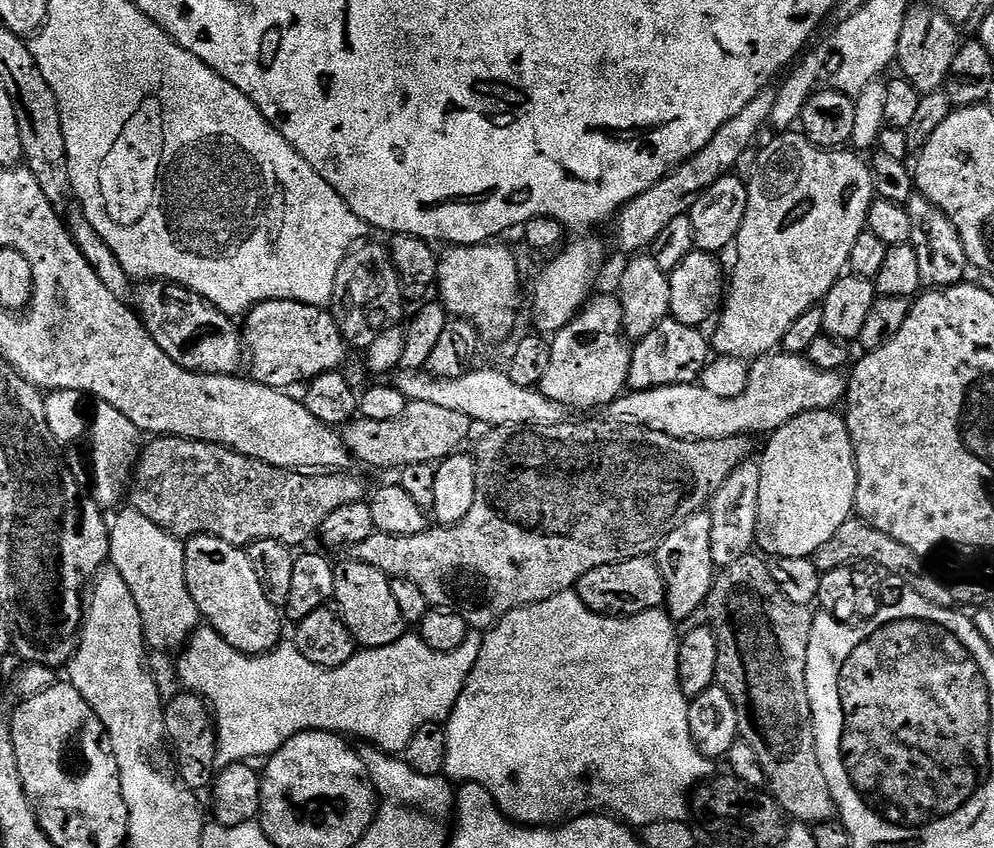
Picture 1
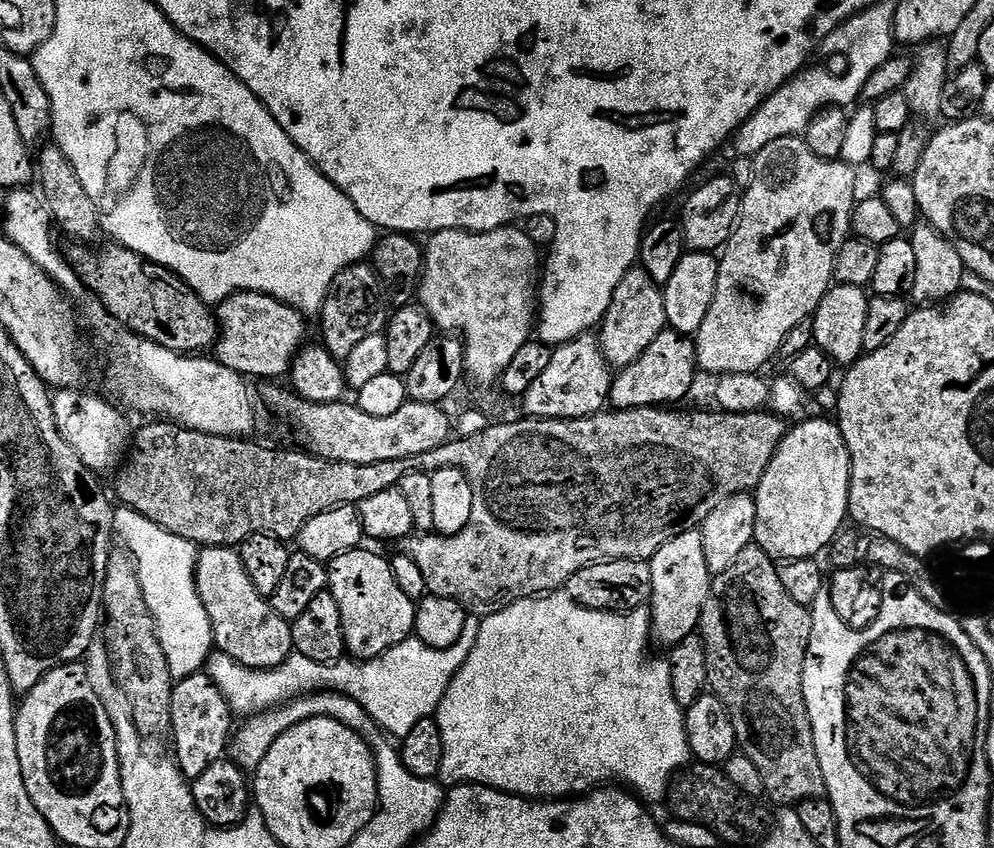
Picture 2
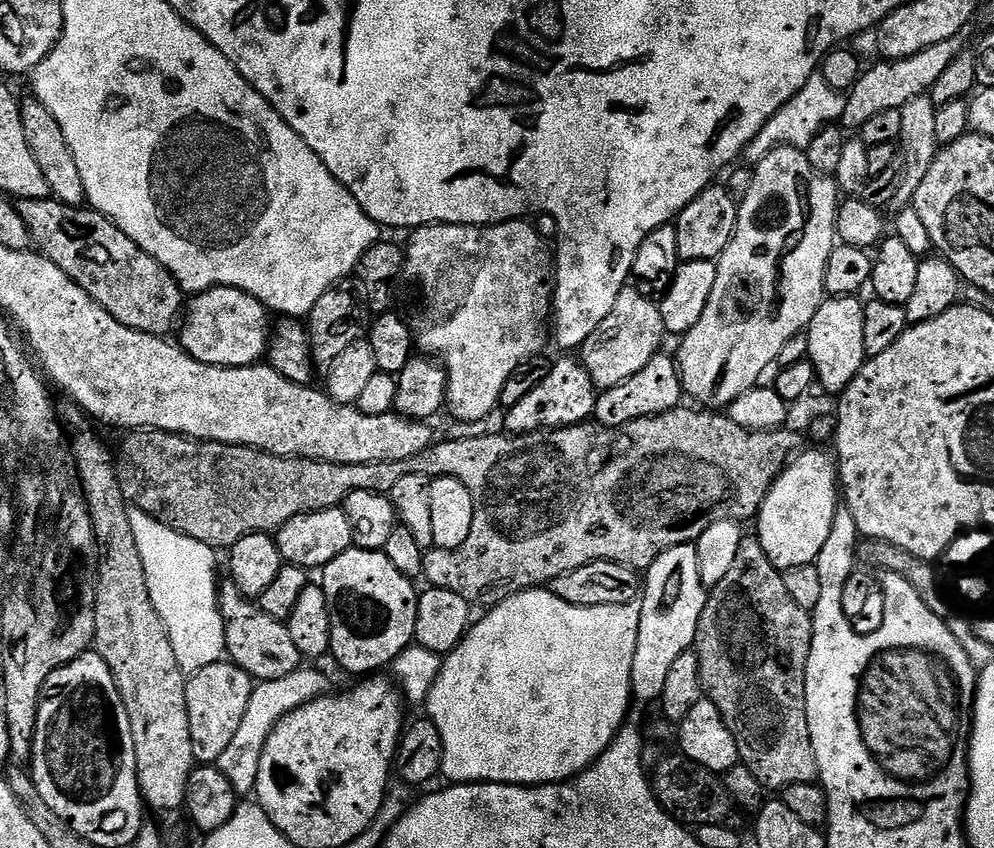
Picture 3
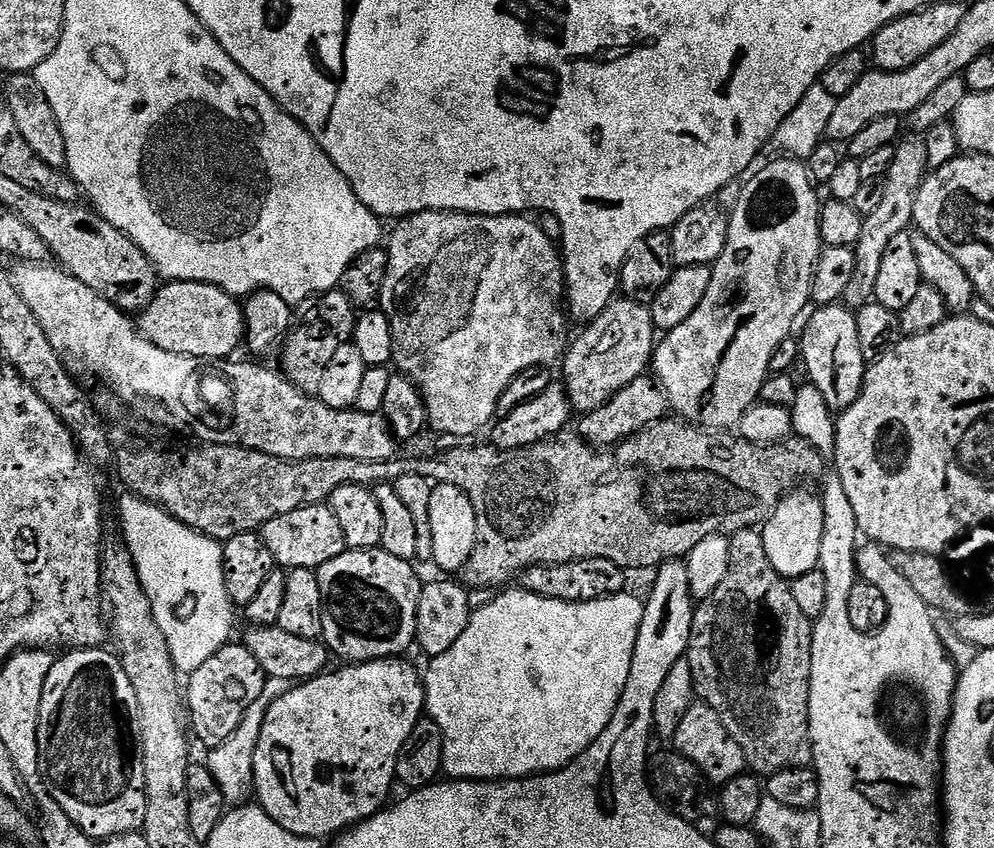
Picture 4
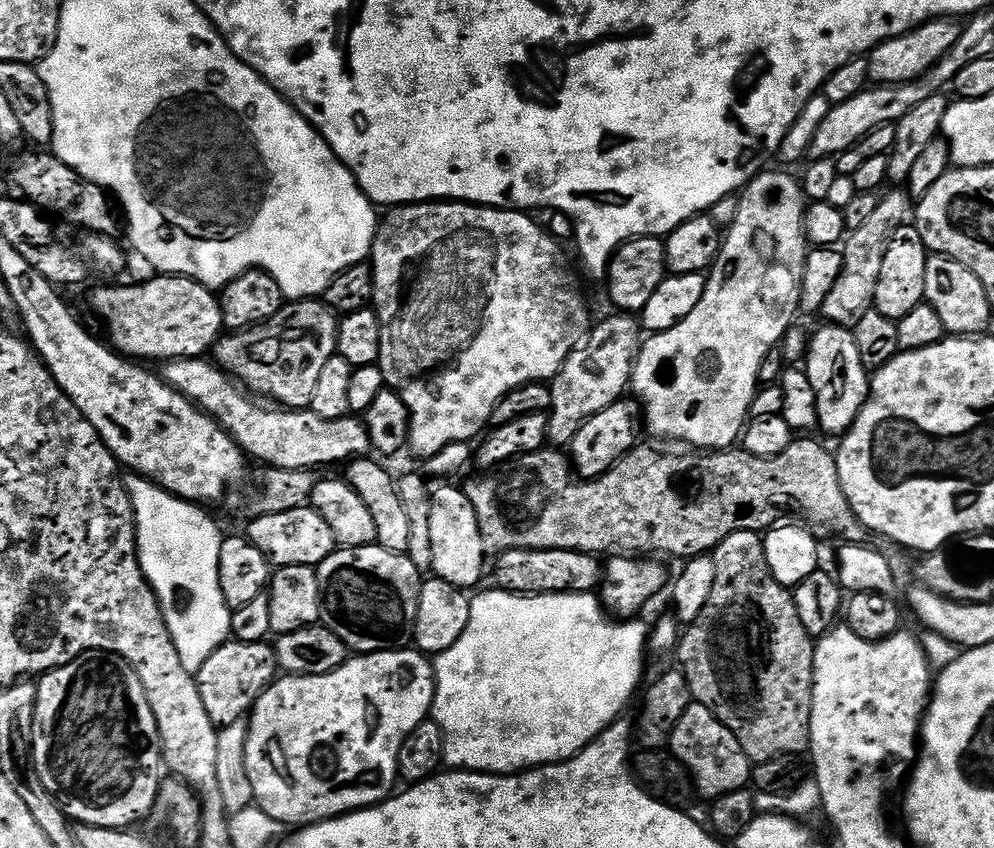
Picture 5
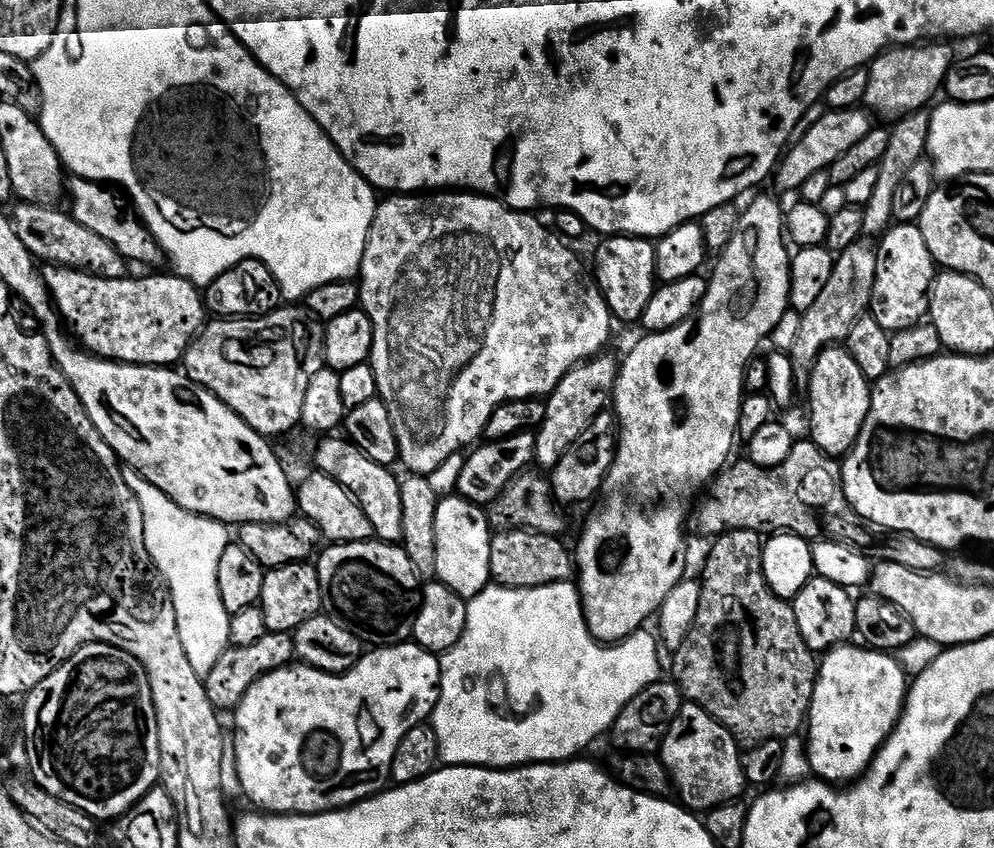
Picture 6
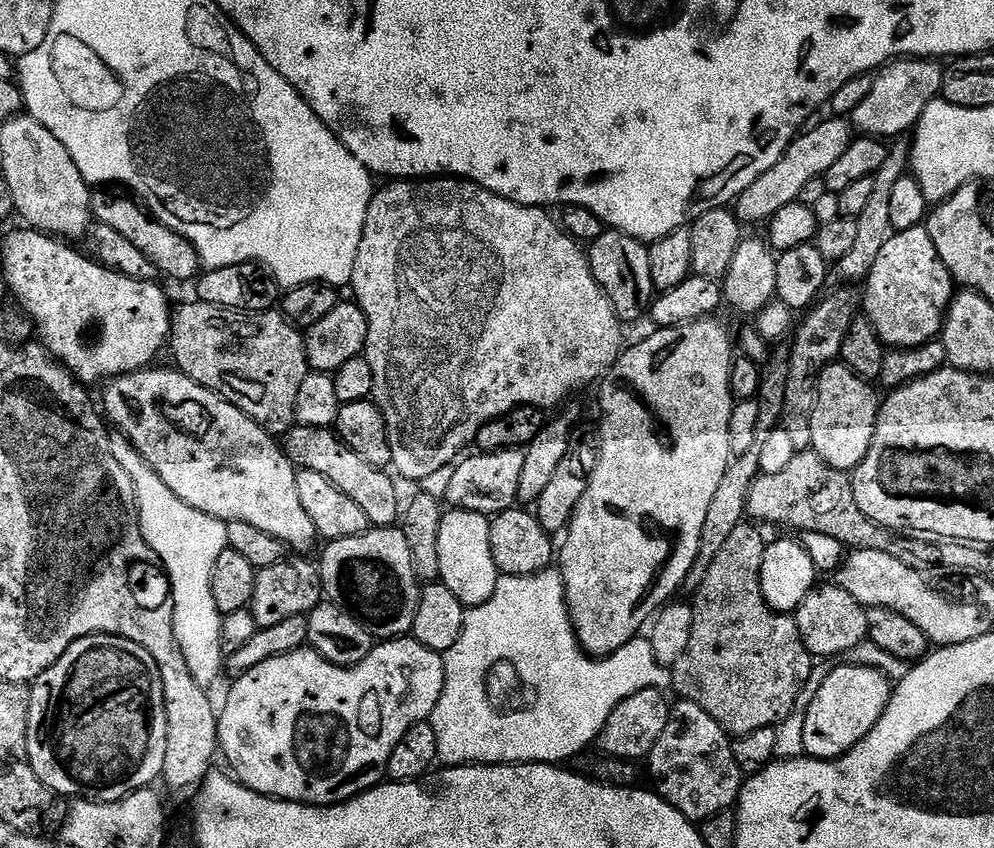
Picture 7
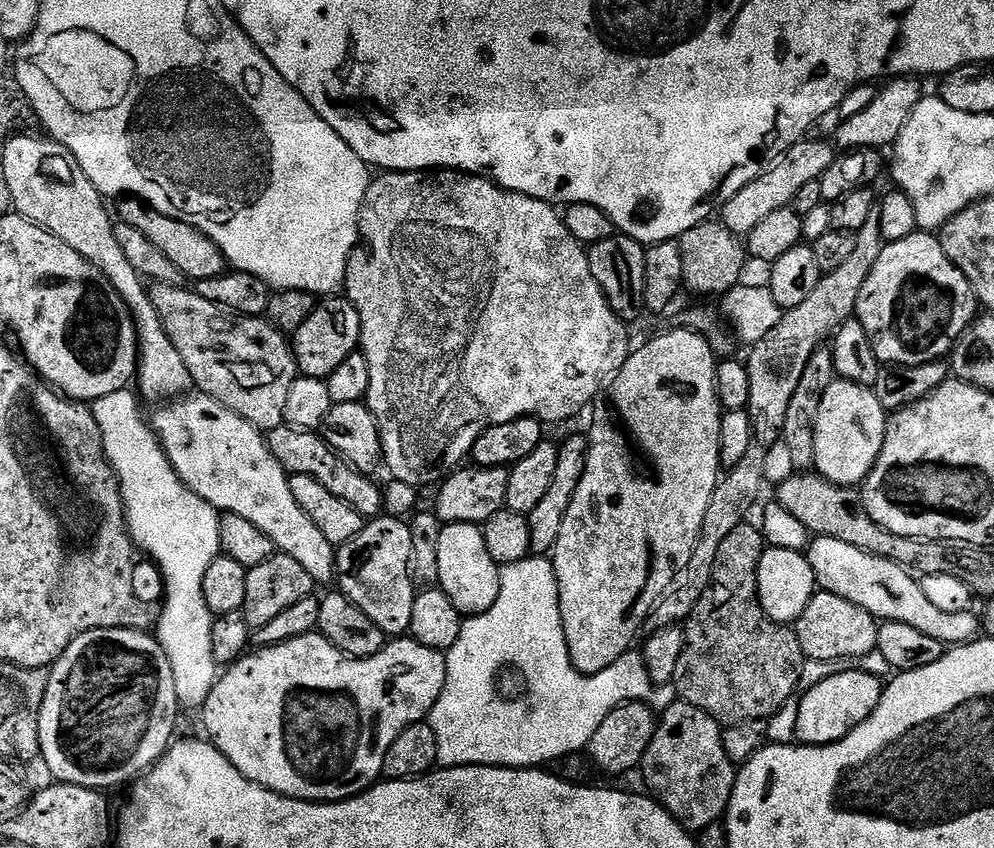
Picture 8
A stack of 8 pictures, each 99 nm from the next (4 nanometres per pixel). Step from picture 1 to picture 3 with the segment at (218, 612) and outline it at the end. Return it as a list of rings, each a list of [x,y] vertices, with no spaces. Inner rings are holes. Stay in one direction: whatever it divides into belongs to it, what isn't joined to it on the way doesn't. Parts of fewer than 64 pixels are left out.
[[[224,582],[218,588],[220,614],[224,619],[224,637],[226,652],[231,663],[251,674],[253,681],[286,678],[302,666],[302,657],[298,646],[290,638],[290,630],[283,620],[270,618],[260,609],[259,603],[247,600],[231,582]]]

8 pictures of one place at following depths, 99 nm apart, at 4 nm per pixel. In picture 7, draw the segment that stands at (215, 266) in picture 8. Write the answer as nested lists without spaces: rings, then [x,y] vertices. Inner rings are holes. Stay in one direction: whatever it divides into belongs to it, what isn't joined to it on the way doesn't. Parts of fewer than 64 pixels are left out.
[[[120,190],[93,191],[92,214],[95,223],[105,224],[111,226],[113,230],[118,230],[118,234],[122,234],[135,249],[140,250],[146,258],[150,258],[154,266],[158,266],[161,277],[195,281],[201,275],[202,265],[200,255],[194,250],[192,243],[174,230],[170,230],[170,226],[155,219],[139,199],[124,200],[123,194],[125,195]]]

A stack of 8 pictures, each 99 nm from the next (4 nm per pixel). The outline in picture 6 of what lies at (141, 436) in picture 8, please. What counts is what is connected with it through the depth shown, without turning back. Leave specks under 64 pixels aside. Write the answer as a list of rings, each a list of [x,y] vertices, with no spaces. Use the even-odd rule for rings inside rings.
[[[125,471],[124,477],[126,486],[134,490],[142,506],[146,550],[172,591],[178,635],[182,637],[186,658],[190,658],[194,674],[201,678],[208,676],[210,670],[214,670],[218,658],[222,658],[222,654],[230,647],[228,639],[232,617],[226,606],[222,606],[222,594],[218,594],[218,561],[222,559],[222,550],[226,550],[230,542],[229,525],[182,510],[182,506],[162,494],[158,486],[150,486],[146,478],[134,471]]]

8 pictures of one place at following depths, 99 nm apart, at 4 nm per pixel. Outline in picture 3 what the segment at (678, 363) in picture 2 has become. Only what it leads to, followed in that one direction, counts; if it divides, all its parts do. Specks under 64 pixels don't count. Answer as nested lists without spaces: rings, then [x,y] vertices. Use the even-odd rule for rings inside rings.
[[[658,354],[654,358],[650,358],[650,362],[646,366],[642,366],[642,370],[638,370],[638,374],[634,374],[634,378],[626,378],[626,382],[622,382],[618,386],[603,389],[596,397],[595,423],[602,428],[621,428],[624,424],[634,422],[638,418],[666,414],[670,410],[681,407],[683,400],[680,399],[685,399],[686,393],[684,385],[680,383],[680,369],[673,357],[671,360],[670,357],[664,355]]]

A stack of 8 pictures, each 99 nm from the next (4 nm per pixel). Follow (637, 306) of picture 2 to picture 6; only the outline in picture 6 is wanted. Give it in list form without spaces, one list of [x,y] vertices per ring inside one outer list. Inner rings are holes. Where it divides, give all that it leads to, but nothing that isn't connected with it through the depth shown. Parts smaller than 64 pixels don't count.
[[[608,355],[593,356],[577,368],[570,369],[566,378],[562,378],[552,395],[547,397],[546,418],[535,429],[535,463],[541,464],[541,469],[551,470],[558,466],[558,462],[562,462],[562,454],[566,454],[566,450],[570,450],[570,446],[578,442],[578,437],[585,432],[586,426],[590,426],[590,422],[594,422],[594,418],[598,418],[598,414],[609,407],[616,390],[618,360]]]

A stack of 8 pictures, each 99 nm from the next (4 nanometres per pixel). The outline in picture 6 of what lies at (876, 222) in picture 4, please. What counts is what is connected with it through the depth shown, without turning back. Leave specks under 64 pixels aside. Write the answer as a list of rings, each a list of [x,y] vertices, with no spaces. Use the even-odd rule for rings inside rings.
[[[867,242],[850,246],[836,256],[836,265],[830,274],[830,282],[826,282],[822,295],[816,299],[814,306],[810,306],[810,310],[802,313],[798,335],[794,337],[790,357],[797,389],[807,389],[820,355],[828,348],[843,345],[850,330],[854,330],[854,322],[858,322],[858,318],[862,318],[871,309],[874,278],[877,274],[876,248]]]

